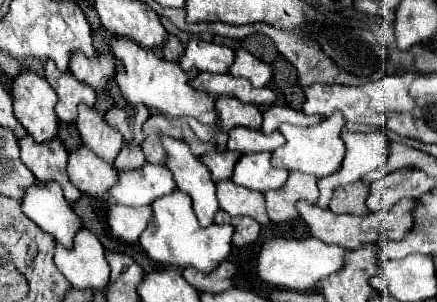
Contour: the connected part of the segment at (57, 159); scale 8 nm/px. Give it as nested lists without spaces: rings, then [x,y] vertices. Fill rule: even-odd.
[[[25,134],[17,140],[17,144],[21,148],[21,160],[25,162],[25,166],[29,166],[37,180],[55,180],[63,188],[65,200],[79,200],[81,192],[69,182],[69,178],[65,178],[67,150],[59,138],[37,144],[29,138],[29,134]]]

